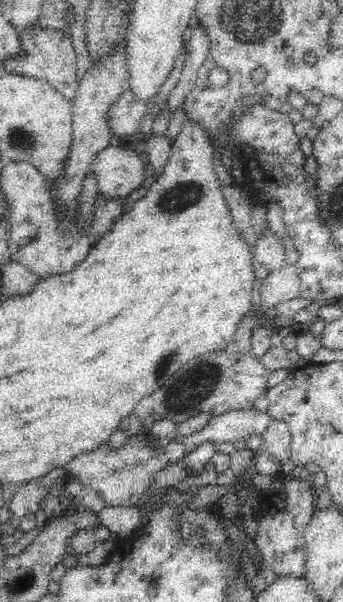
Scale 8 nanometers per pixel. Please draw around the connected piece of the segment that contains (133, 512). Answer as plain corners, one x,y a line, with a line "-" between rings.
106,506
98,511
98,521
118,537
136,537
142,533
145,520
141,517
140,507

